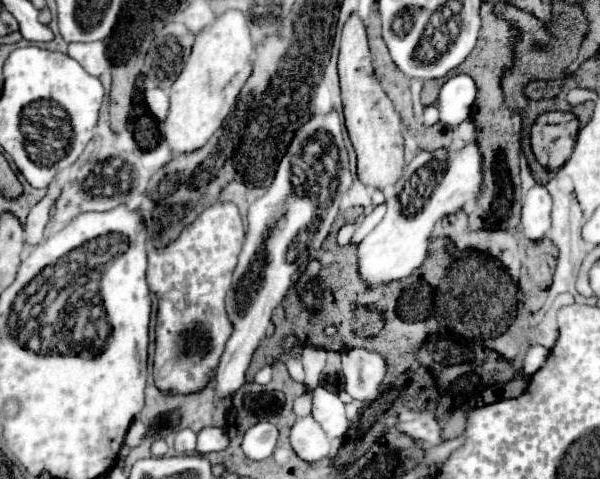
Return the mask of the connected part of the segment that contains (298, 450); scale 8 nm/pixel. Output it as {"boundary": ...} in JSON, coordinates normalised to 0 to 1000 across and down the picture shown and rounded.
{"boundary":[[[517,866],[507,875],[497,875],[487,887],[483,929],[490,946],[513,967],[533,962],[550,950],[550,916],[543,912],[540,896]]]}

